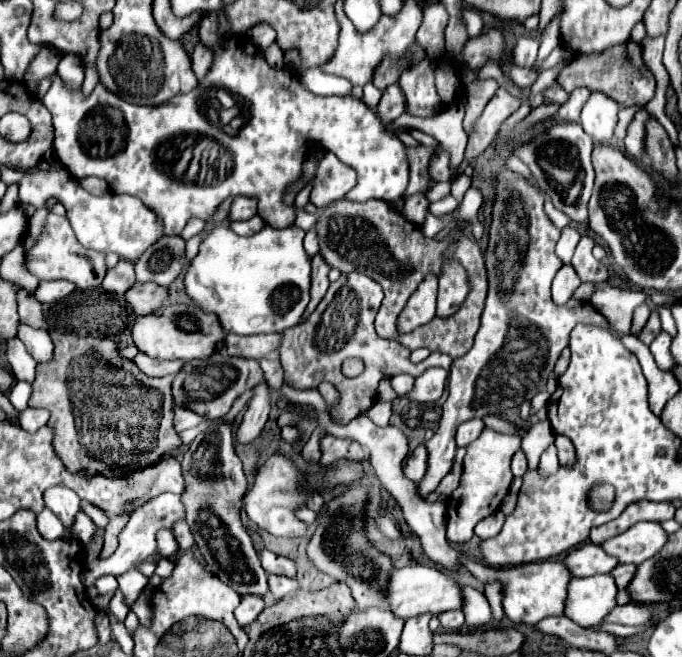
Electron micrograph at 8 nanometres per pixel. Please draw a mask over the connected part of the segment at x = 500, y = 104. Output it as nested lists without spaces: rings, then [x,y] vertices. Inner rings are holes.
[[[499,90],[499,96],[493,96],[489,100],[487,108],[483,110],[481,118],[477,120],[477,124],[469,136],[469,144],[467,144],[467,152],[465,152],[467,160],[479,156],[493,142],[501,124],[520,107],[520,104],[520,100],[511,96],[507,90]]]

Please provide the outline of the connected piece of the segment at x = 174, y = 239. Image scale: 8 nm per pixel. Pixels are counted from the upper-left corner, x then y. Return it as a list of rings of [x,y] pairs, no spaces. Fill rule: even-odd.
[[[161,236],[135,262],[137,282],[171,286],[187,264],[185,240],[181,236]]]

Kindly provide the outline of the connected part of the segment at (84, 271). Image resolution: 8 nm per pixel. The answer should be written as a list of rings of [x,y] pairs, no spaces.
[[[49,214],[43,234],[39,236],[37,244],[31,248],[31,254],[25,256],[25,266],[39,280],[69,280],[81,290],[97,288],[107,274],[105,254],[85,248],[75,238],[69,220],[65,216],[55,216],[55,214]]]

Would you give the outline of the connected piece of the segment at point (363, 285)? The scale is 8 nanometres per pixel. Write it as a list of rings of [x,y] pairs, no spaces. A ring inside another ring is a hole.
[[[351,272],[351,274],[341,274],[337,282],[331,282],[327,294],[319,302],[317,310],[303,320],[301,324],[293,326],[291,330],[283,332],[283,342],[281,342],[281,360],[283,360],[283,370],[287,380],[315,380],[315,386],[319,382],[333,382],[339,388],[341,400],[335,410],[331,410],[331,416],[339,420],[339,424],[347,424],[353,420],[359,410],[371,406],[377,398],[377,386],[381,380],[381,370],[385,370],[389,376],[395,374],[411,374],[419,376],[431,366],[439,366],[449,370],[451,358],[441,352],[431,352],[427,360],[413,364],[411,362],[411,350],[405,346],[399,346],[399,342],[383,340],[375,334],[373,322],[377,316],[377,310],[383,302],[383,288],[371,280],[365,274]],[[345,358],[361,358],[367,364],[367,370],[359,374],[357,378],[347,378],[341,372],[341,364]]]

